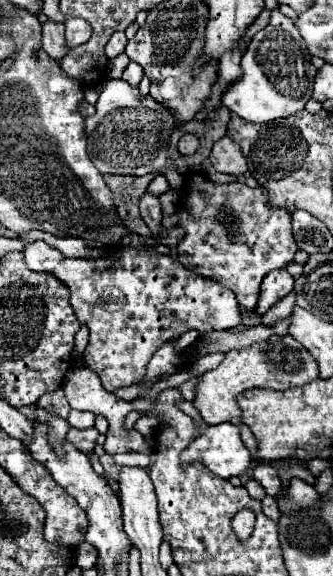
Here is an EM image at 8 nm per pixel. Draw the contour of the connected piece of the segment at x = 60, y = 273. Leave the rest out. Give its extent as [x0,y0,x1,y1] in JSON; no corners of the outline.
[24,241,242,391]

